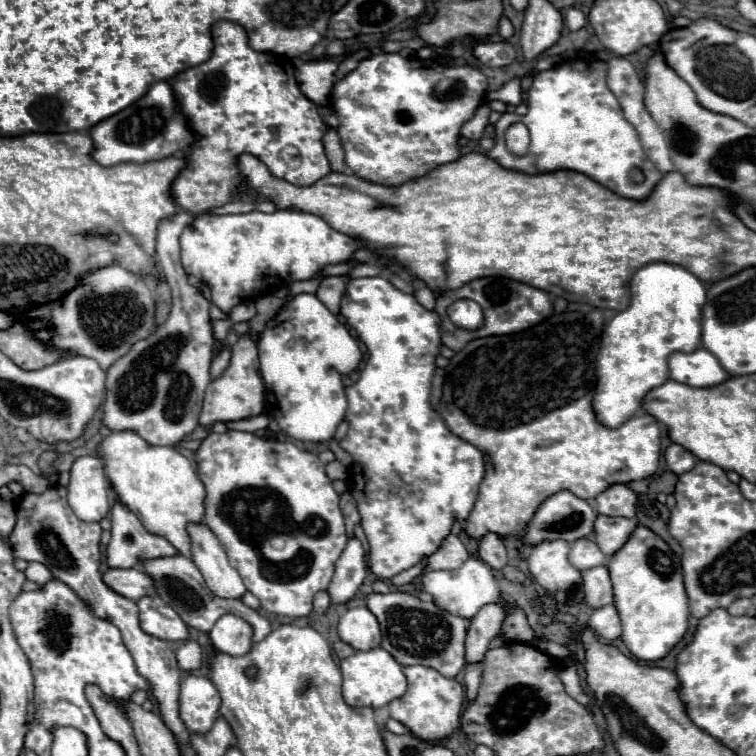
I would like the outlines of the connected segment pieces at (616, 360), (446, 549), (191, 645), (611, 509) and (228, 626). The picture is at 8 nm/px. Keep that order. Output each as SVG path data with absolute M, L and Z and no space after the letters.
M648 263L644 267L640 267L632 281L630 281L630 291L632 291L632 299L630 299L630 305L626 307L623 311L613 311L613 310L600 310L602 312L615 312L615 317L609 323L604 321L604 329L602 329L602 335L600 337L600 347L598 350L598 357L596 357L596 365L598 365L598 387L596 387L596 395L594 395L594 411L598 415L598 421L604 423L606 427L620 427L622 423L626 423L630 417L634 417L642 413L642 401L646 396L646 393L662 383L668 381L668 355L674 353L674 351L684 351L684 353L692 353L698 349L700 345L700 313L702 313L702 305L706 303L706 287L704 283L692 275L690 271L686 271L684 267L680 265L674 265L674 263Z
M450 535L442 545L440 549L429 557L428 563L424 565L422 573L437 570L454 570L458 569L466 559L468 559L468 551L466 547L462 545L462 541L454 535Z
M186 641L176 651L176 661L182 671L194 671L202 663L202 649L196 641Z
M612 485L596 497L596 509L600 515L632 519L636 515L636 493L626 485Z
M222 615L214 629L210 631L210 639L214 647L228 655L244 655L252 647L252 631L250 623L246 623L238 615Z

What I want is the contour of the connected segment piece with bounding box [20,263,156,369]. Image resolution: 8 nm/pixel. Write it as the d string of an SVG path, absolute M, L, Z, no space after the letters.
M114 263L84 275L80 287L62 301L32 309L26 315L20 315L20 319L26 319L28 327L36 331L36 337L50 347L60 349L66 355L92 357L102 369L108 369L118 357L126 355L136 341L146 339L152 333L154 315L156 301L152 299L146 281Z

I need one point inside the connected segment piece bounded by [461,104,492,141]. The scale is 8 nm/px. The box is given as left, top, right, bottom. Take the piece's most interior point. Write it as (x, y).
(474, 129)

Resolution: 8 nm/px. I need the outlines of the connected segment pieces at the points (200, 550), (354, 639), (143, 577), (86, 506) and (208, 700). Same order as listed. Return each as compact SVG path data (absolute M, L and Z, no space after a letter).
M188 523L188 535L192 561L202 573L208 589L218 597L240 599L246 587L210 527L206 527L206 523Z
M368 607L348 609L340 617L338 635L358 651L368 651L380 645L380 625Z
M108 569L104 573L106 585L128 599L142 599L142 595L156 595L154 581L140 569Z
M80 457L72 465L68 503L82 521L100 521L110 513L110 485L98 457Z
M188 675L180 685L178 715L192 733L210 731L220 709L220 695L210 679Z

